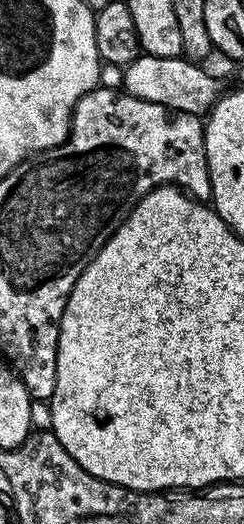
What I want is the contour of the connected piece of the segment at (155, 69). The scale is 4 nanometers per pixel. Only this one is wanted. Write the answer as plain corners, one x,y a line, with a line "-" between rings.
142,53
132,64
124,67
123,90
139,100
151,100
172,110
205,116
217,103
217,99
222,97
223,89
201,66
204,65
184,56
164,58

